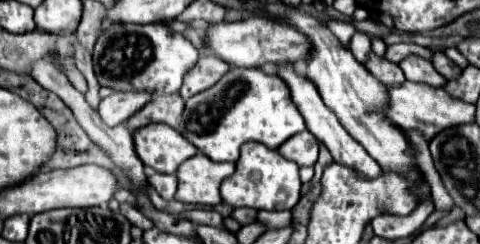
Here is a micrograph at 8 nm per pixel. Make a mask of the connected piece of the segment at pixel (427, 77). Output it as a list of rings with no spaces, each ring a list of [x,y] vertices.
[[[410,54],[410,56],[406,56],[398,66],[402,68],[404,76],[406,76],[408,80],[412,80],[412,82],[418,80],[418,82],[428,82],[428,84],[432,84],[432,86],[444,86],[444,84],[446,84],[446,78],[440,76],[440,74],[434,70],[432,62],[426,60],[426,58],[422,58],[422,56]]]

